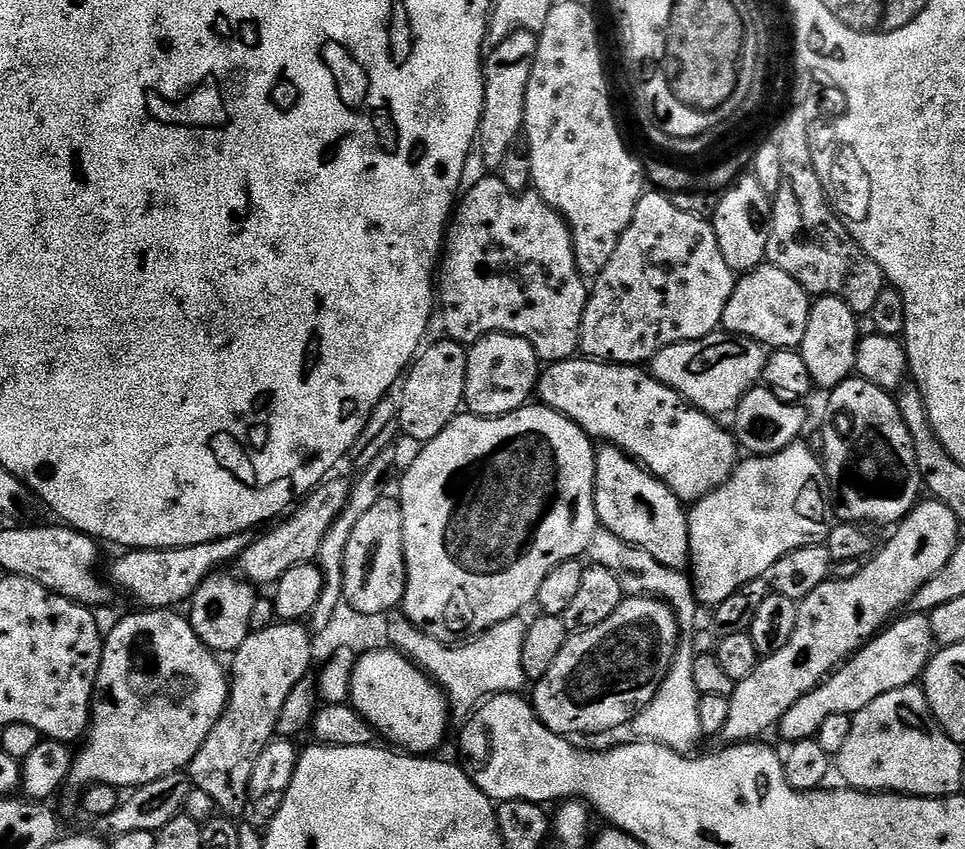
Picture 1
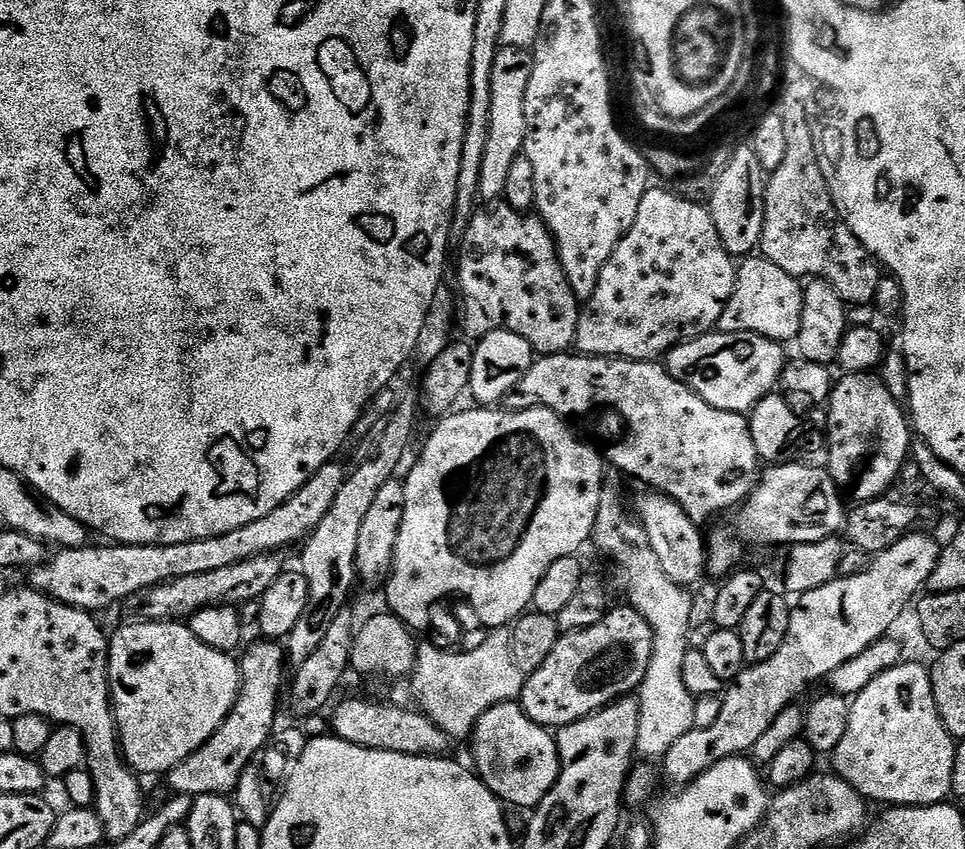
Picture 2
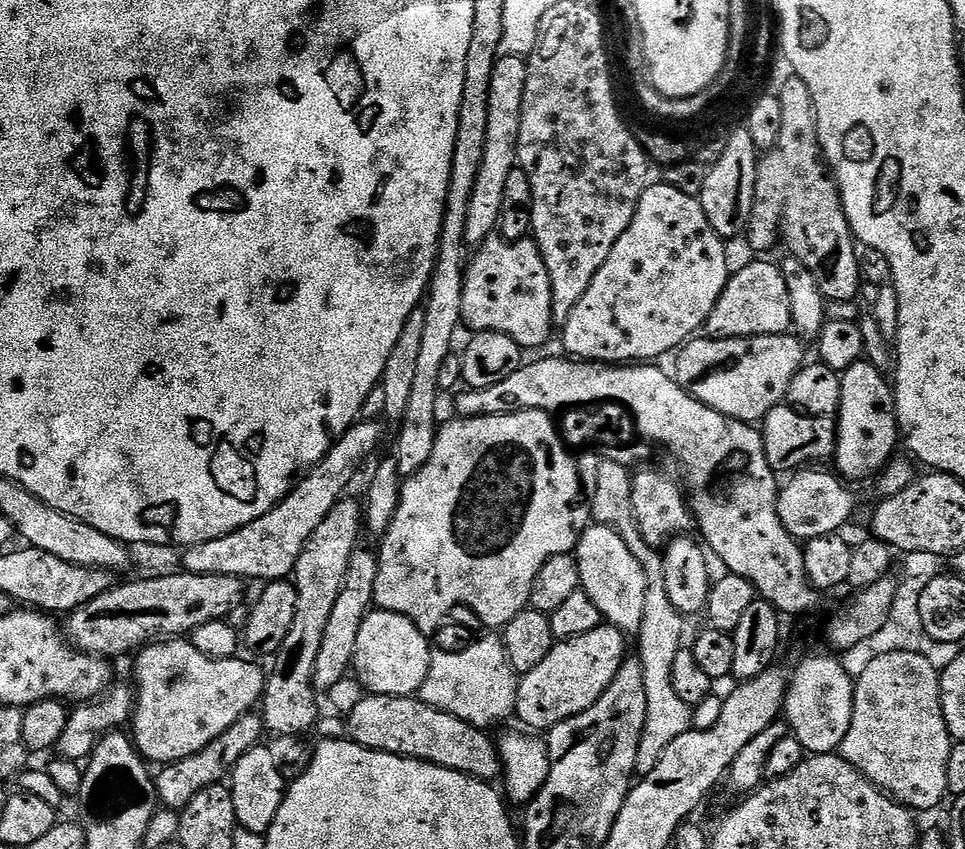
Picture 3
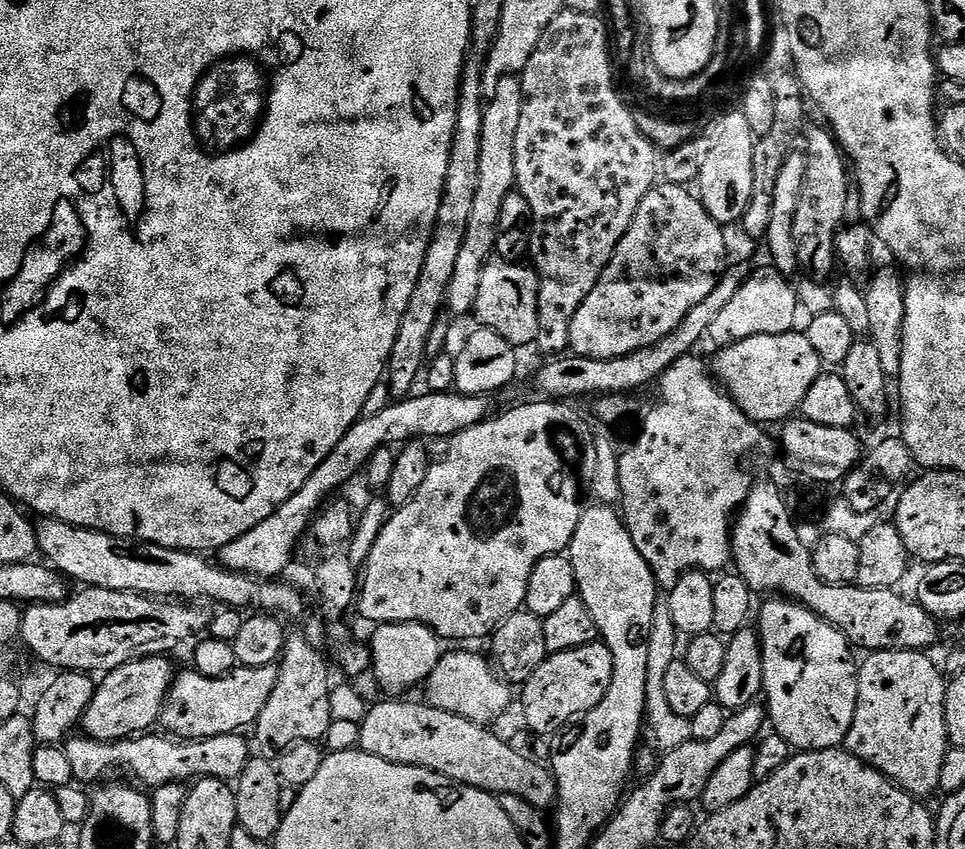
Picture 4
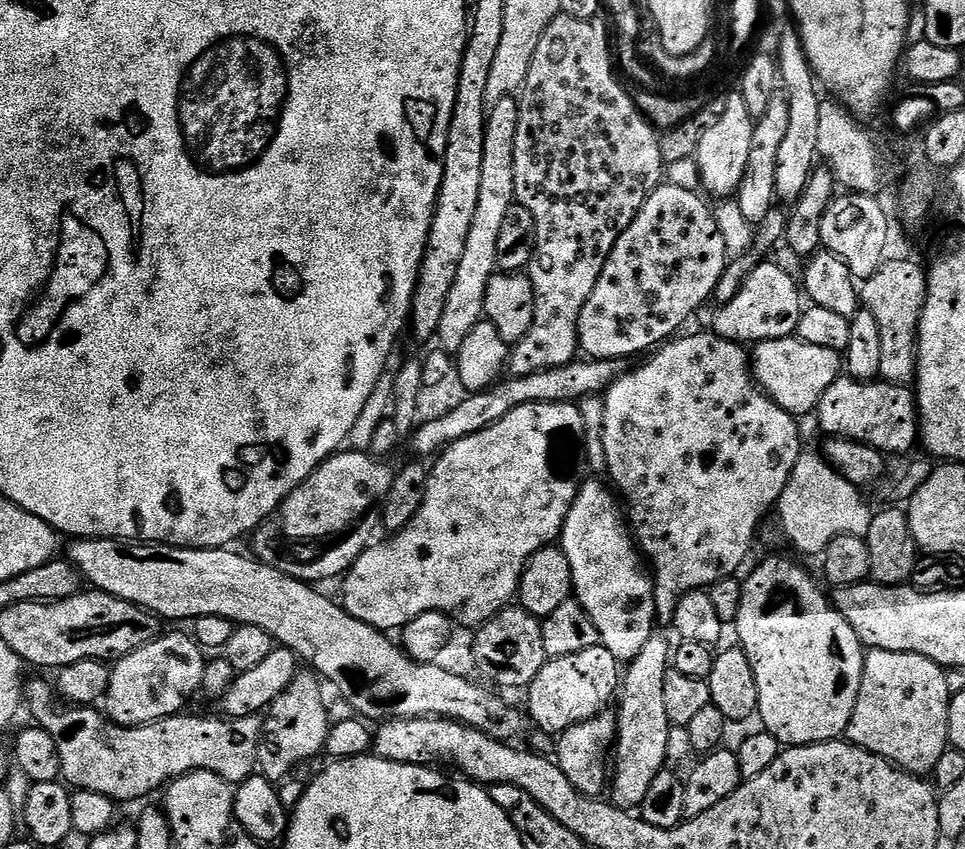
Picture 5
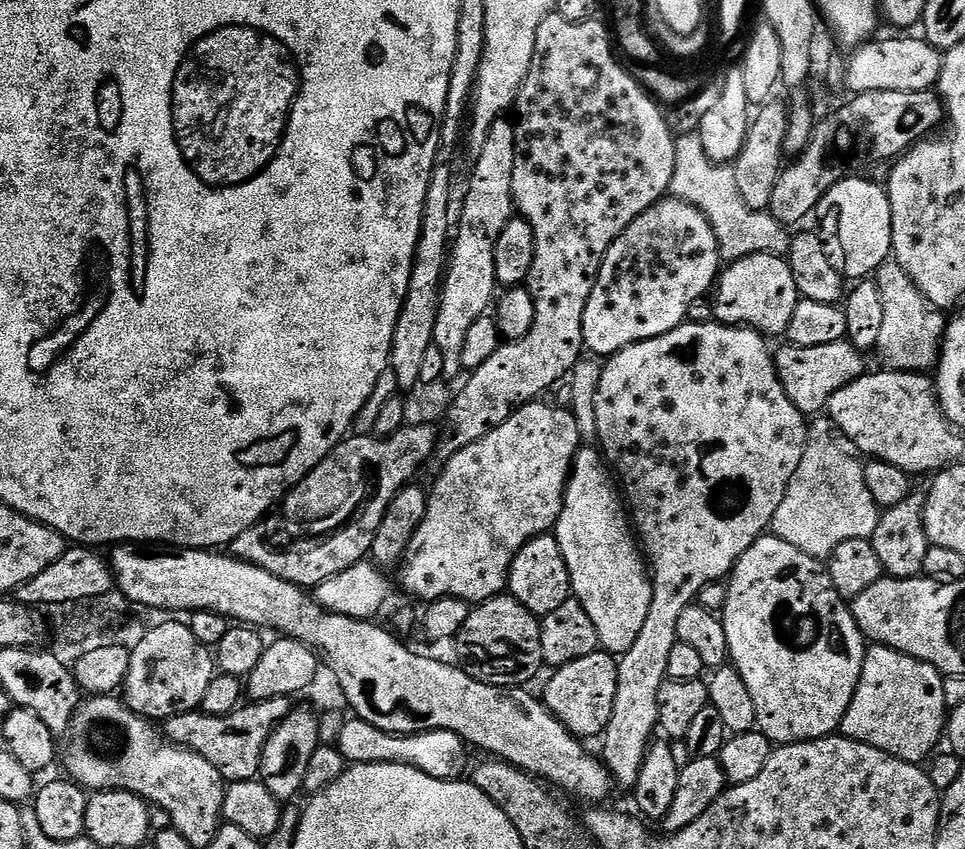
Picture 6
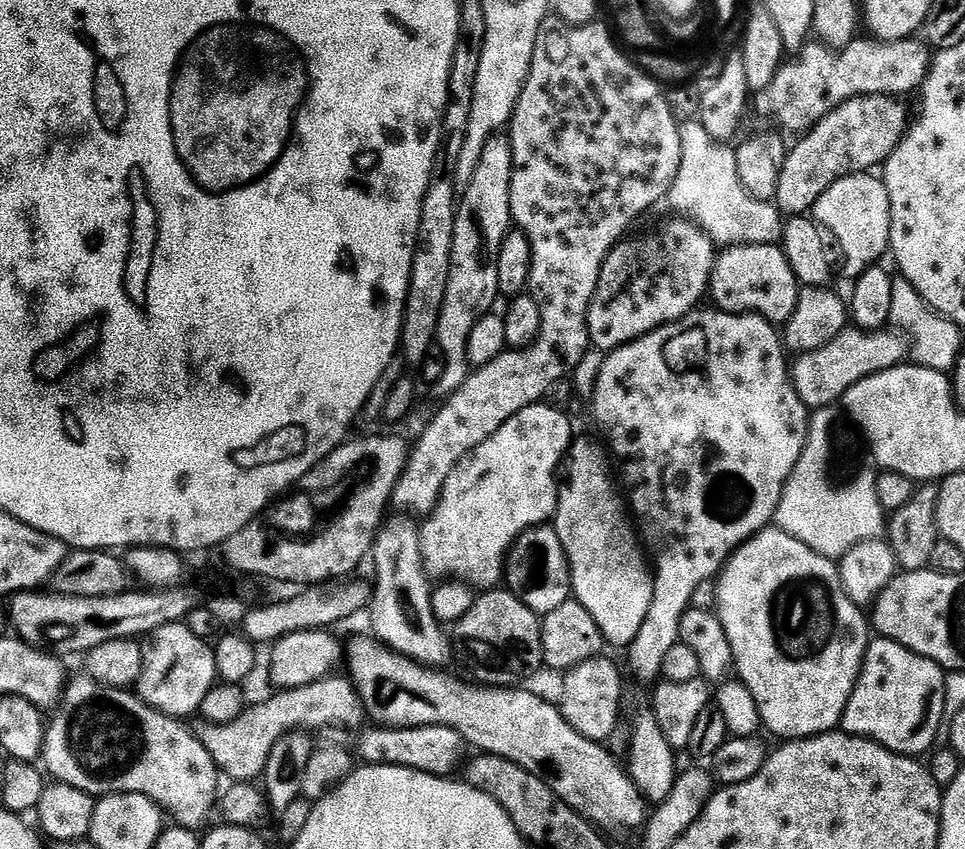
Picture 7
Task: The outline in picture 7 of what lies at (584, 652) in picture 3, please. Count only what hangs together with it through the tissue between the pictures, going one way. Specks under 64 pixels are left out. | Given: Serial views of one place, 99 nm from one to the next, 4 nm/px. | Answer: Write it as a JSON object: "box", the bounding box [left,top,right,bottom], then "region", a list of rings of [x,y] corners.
{"box":[558,654,624,744],"region":[[[601,654],[595,656],[590,662],[586,662],[582,666],[574,666],[566,673],[563,673],[564,693],[558,699],[558,707],[560,713],[564,715],[564,720],[573,728],[578,730],[578,734],[582,734],[582,738],[586,738],[595,744],[604,744],[616,732],[616,727],[621,727],[622,712],[620,716],[620,703],[624,700],[624,680],[620,677],[620,668],[612,660],[607,660],[607,655]]]}

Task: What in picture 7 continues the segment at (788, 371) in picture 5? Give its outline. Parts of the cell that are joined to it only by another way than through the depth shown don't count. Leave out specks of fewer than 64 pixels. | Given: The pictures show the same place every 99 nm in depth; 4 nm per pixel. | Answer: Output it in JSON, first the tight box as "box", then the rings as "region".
{"box":[790,326,906,410],"region":[[[849,326],[826,346],[795,357],[790,368],[792,387],[795,388],[801,402],[810,410],[831,409],[831,404],[835,400],[836,403],[843,401],[846,390],[862,382],[862,378],[870,378],[882,370],[890,370],[898,364],[905,363],[906,350],[904,354],[904,344],[899,338],[901,339],[892,330],[866,332]]]}

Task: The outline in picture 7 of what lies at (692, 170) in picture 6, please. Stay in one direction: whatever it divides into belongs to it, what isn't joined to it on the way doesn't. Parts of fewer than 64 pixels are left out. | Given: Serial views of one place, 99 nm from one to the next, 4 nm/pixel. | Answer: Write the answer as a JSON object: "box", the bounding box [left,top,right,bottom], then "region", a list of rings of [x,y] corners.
{"box":[666,122,784,246],"region":[[[699,122],[681,123],[680,137],[682,166],[678,166],[678,178],[666,197],[666,204],[676,211],[673,213],[699,228],[716,246],[777,243],[784,233],[782,213],[773,201],[746,194],[742,178],[738,178],[735,151],[725,141],[710,138]]]}

